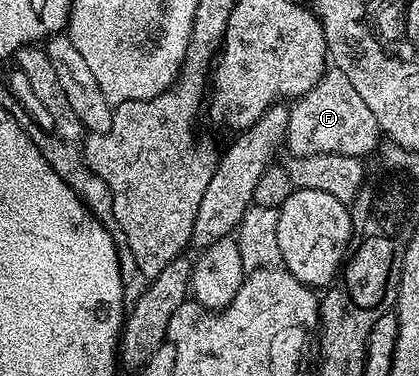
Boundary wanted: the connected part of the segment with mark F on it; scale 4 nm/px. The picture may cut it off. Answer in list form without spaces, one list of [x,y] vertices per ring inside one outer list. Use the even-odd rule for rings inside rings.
[[[331,67],[311,92],[305,92],[293,101],[284,144],[294,151],[291,153],[295,157],[334,154],[366,158],[374,147],[379,147],[378,140],[380,133],[372,110],[368,110],[368,105],[361,100],[360,94],[356,94],[352,82],[344,78],[342,71]]]

